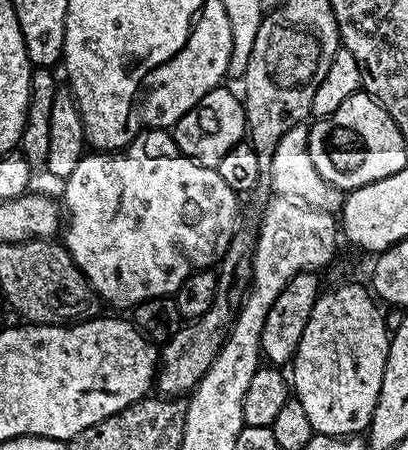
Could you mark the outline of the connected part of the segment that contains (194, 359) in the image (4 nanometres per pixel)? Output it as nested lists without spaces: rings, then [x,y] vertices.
[[[235,236],[226,251],[224,264],[230,268],[230,278],[227,281],[225,278],[224,283],[219,284],[212,307],[208,307],[202,317],[183,324],[182,329],[176,331],[176,335],[172,335],[172,339],[161,346],[156,374],[156,389],[159,394],[171,399],[189,394],[194,386],[200,383],[200,379],[204,379],[208,367],[212,367],[220,347],[230,333],[231,325],[234,324],[234,314],[238,312],[238,306],[244,296],[244,282],[252,273],[252,241],[249,236]]]

